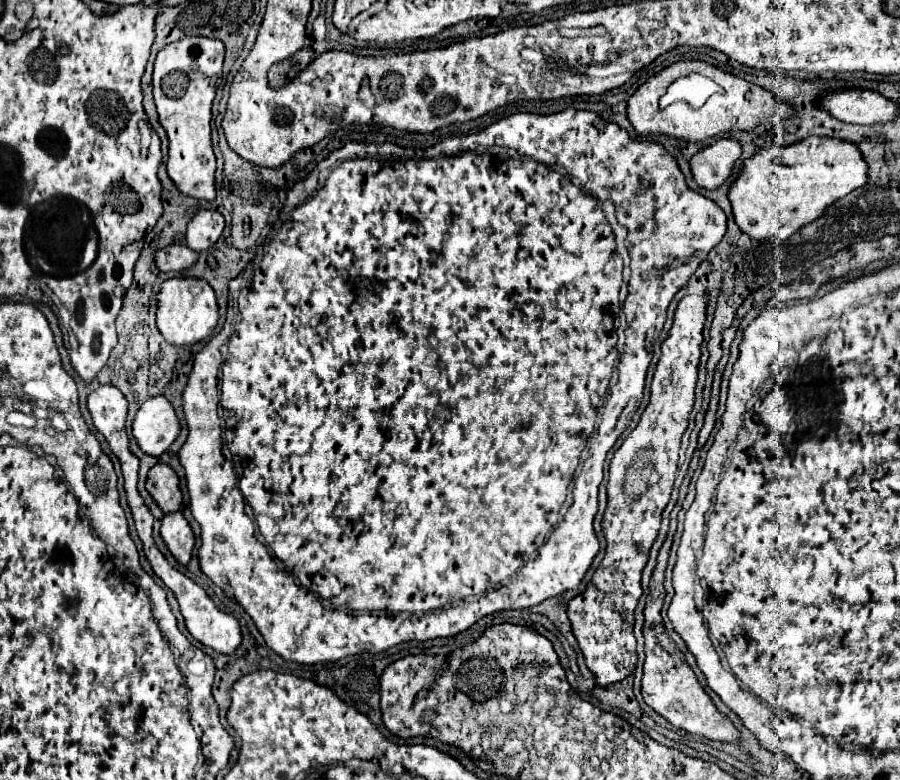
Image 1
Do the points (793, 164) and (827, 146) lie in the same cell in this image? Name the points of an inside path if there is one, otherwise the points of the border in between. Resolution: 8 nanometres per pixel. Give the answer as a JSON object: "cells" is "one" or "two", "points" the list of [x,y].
{"cells":"one","points":[[799,160]]}

